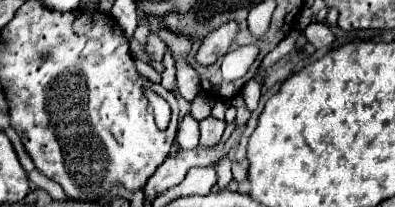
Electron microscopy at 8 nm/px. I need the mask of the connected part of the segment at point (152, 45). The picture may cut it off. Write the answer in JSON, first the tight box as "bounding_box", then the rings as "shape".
{"bounding_box":[146,33,168,61],"shape":[[[150,33],[148,41],[146,41],[146,53],[150,55],[150,59],[152,59],[152,61],[162,61],[164,55],[166,55],[166,49],[168,49],[168,47],[166,47],[156,35]]]}

